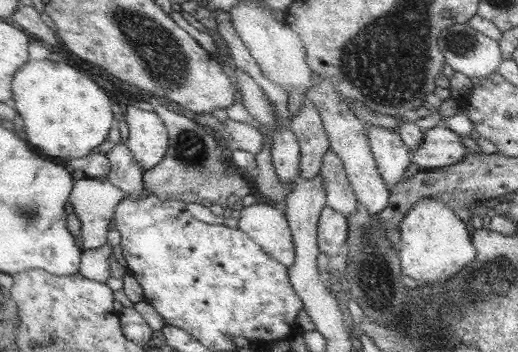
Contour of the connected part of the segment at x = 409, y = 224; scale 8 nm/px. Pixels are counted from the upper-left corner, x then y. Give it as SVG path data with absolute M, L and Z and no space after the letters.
M424 198L411 209L401 224L401 237L402 271L418 284L434 286L446 282L478 257L467 224L451 211L450 206L433 198Z

